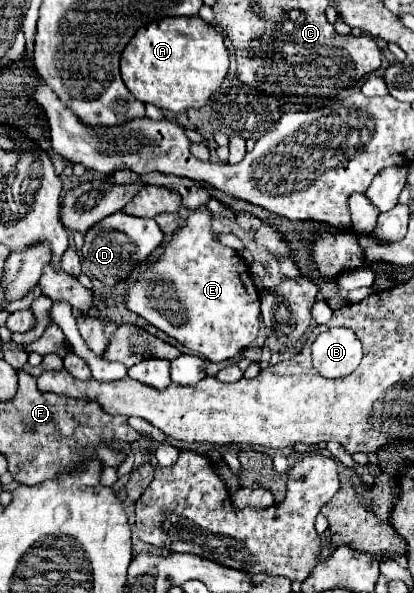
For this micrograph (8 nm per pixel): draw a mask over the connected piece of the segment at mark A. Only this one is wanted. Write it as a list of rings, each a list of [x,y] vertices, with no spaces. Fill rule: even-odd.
[[[166,17],[146,25],[132,37],[122,53],[120,71],[128,91],[132,91],[132,95],[142,103],[152,103],[160,109],[168,109],[174,113],[188,111],[190,107],[200,109],[208,103],[208,99],[222,85],[228,73],[228,49],[220,31],[204,23],[200,17]]]

